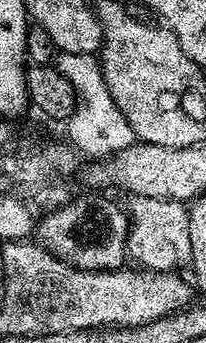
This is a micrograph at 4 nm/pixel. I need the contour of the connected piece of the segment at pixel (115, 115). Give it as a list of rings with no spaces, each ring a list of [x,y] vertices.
[[[60,52],[54,64],[73,86],[78,101],[72,116],[66,121],[67,143],[77,153],[83,154],[85,152],[88,156],[96,156],[92,158],[115,156],[117,152],[131,147],[134,143],[132,127],[130,122],[126,122],[122,110],[118,110],[114,98],[110,98],[110,90],[100,73],[97,57],[93,54]]]

